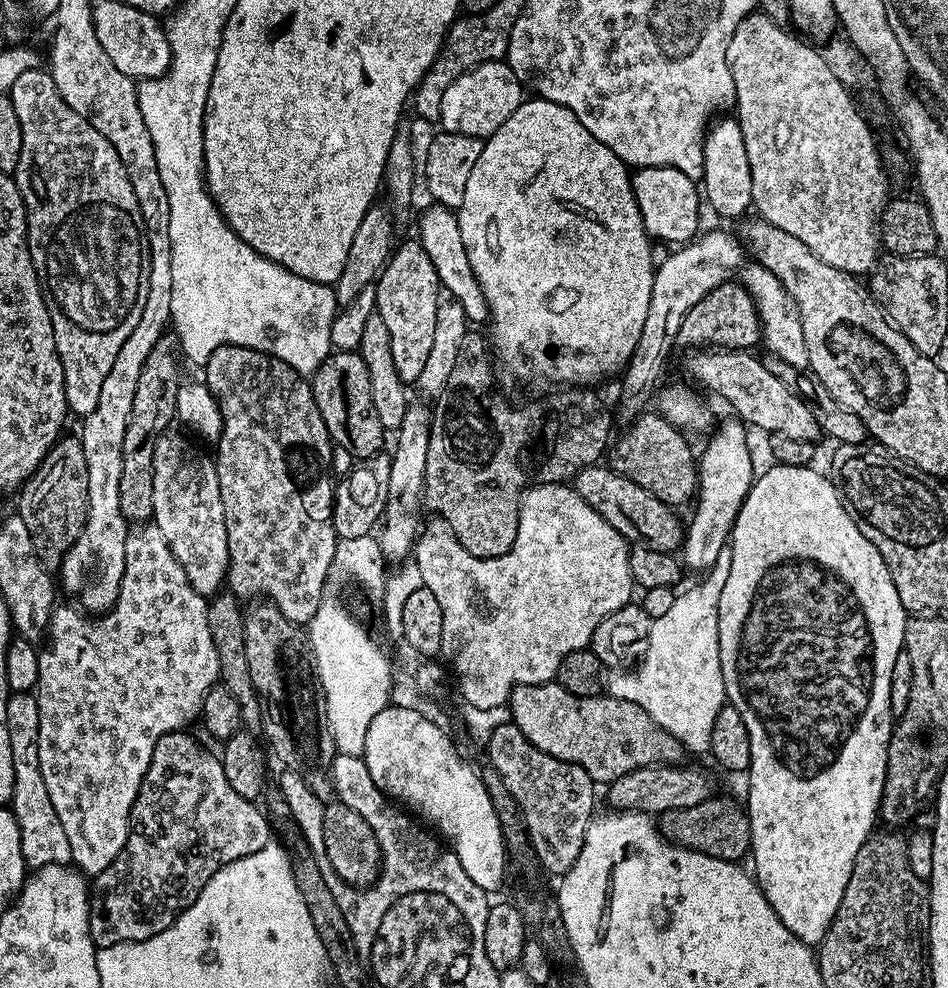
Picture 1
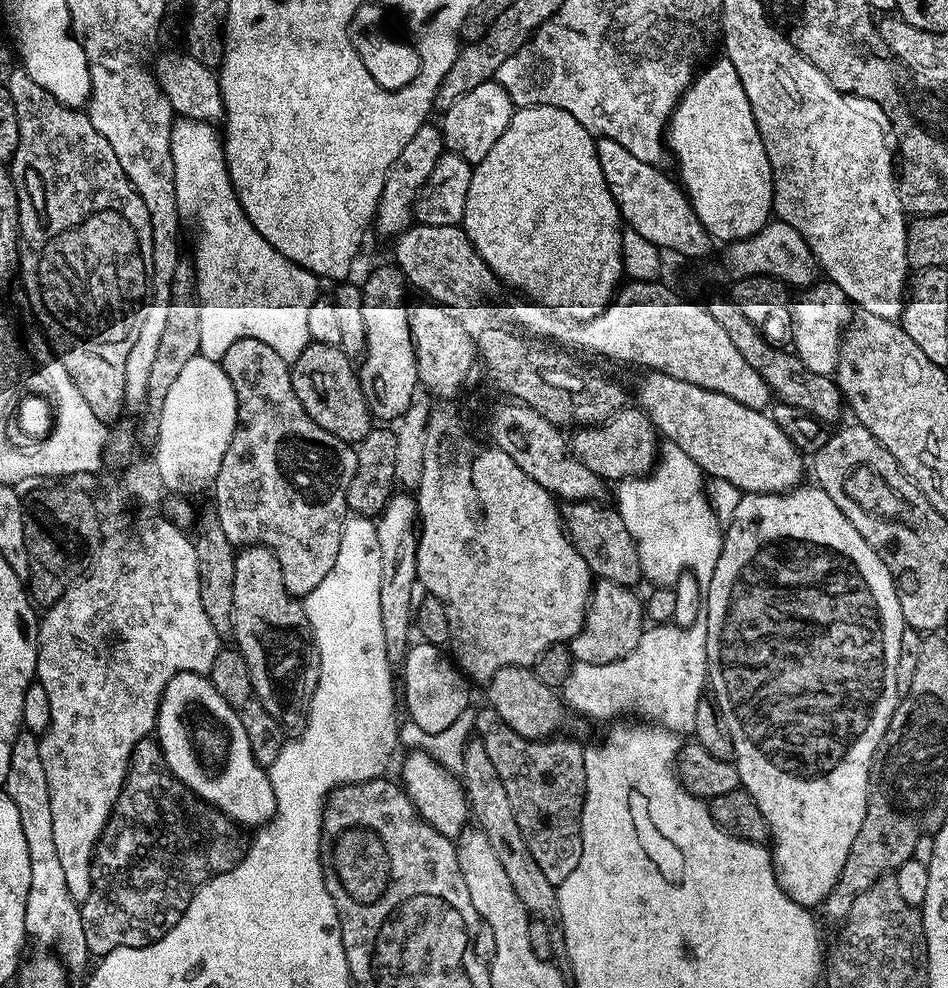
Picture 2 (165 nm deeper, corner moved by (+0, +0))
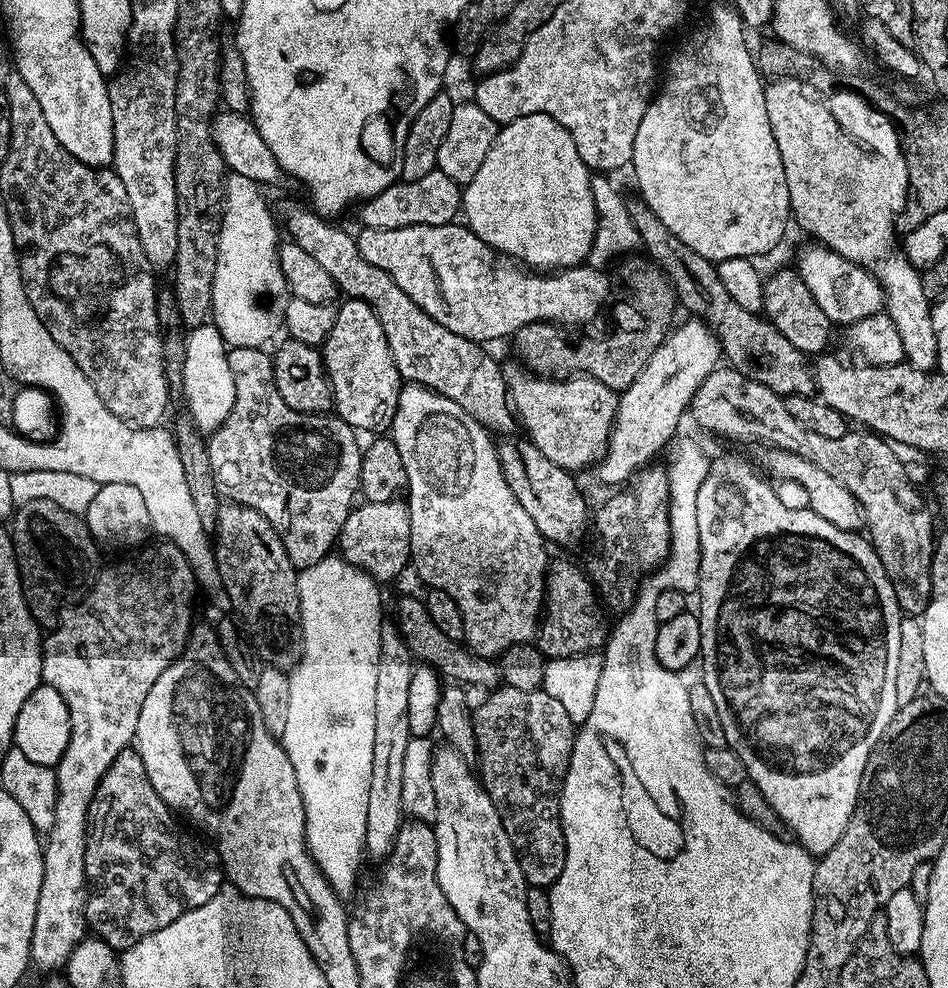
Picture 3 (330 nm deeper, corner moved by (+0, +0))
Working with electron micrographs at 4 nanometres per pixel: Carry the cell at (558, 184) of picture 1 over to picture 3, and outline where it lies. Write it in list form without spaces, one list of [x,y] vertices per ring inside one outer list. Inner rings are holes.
[[[526,114],[514,122],[503,125],[497,131],[494,146],[490,146],[490,154],[486,154],[482,166],[478,166],[478,174],[474,174],[474,178],[470,178],[470,182],[463,185],[462,216],[466,221],[467,228],[478,238],[482,238],[482,242],[486,242],[490,247],[505,252],[507,256],[512,256],[515,260],[519,260],[521,264],[529,269],[559,270],[573,268],[575,264],[582,264],[587,261],[588,255],[591,254],[592,243],[595,240],[596,212],[594,197],[591,194],[592,177],[593,173],[586,166],[586,162],[582,162],[582,154],[578,154],[578,146],[574,146],[574,138],[570,138],[570,134],[561,124],[554,122],[554,118],[550,118],[546,114]]]

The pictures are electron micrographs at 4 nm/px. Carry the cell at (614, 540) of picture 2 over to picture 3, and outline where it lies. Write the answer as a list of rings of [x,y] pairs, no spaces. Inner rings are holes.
[[[504,438],[499,441],[500,465],[504,471],[510,490],[514,490],[514,498],[522,502],[522,510],[534,518],[534,526],[538,526],[545,541],[556,544],[576,544],[590,528],[590,508],[576,485],[577,477],[567,468],[558,466],[532,445],[531,440],[520,438]]]

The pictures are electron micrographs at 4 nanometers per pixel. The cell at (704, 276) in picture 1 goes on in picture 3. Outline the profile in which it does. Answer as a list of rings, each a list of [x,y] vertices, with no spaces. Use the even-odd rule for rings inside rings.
[[[819,242],[811,246],[813,248],[808,248],[801,254],[800,261],[795,261],[794,267],[802,282],[806,282],[809,287],[810,294],[814,294],[814,302],[818,302],[822,314],[826,314],[826,318],[830,318],[833,325],[847,326],[862,318],[870,318],[884,308],[882,286],[868,273],[867,268],[842,258],[842,254],[824,247]]]

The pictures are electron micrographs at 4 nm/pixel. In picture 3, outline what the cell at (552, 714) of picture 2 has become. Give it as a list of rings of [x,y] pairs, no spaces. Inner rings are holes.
[[[419,595],[417,597],[404,596],[397,602],[394,623],[413,657],[435,669],[441,677],[449,676],[447,678],[449,681],[461,686],[486,686],[490,690],[501,683],[500,669],[489,657],[479,656],[467,644],[459,640],[446,638],[446,634],[442,634],[442,630],[434,626],[424,601]]]

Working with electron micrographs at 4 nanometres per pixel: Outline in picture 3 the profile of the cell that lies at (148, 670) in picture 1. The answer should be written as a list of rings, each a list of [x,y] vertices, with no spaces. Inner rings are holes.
[[[170,542],[156,543],[160,544],[149,543],[135,554],[125,555],[128,556],[125,560],[109,568],[108,565],[101,567],[88,595],[67,609],[61,615],[60,623],[42,640],[42,680],[54,686],[62,702],[66,702],[66,710],[70,714],[70,736],[62,758],[54,766],[57,778],[54,822],[42,844],[44,873],[42,890],[38,894],[30,955],[35,967],[36,964],[40,968],[56,968],[59,964],[61,967],[72,949],[85,937],[84,845],[88,842],[88,810],[92,805],[92,796],[114,758],[118,758],[120,751],[135,741],[138,714],[142,714],[142,702],[146,702],[150,686],[158,682],[158,674],[162,674],[162,670],[171,666],[183,652],[194,627],[192,591],[197,591],[198,585],[192,567],[178,546]]]

